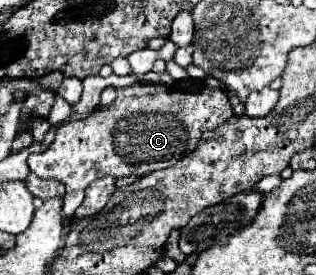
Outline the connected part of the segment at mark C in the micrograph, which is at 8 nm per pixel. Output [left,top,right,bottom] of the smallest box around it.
[28,84,232,218]

